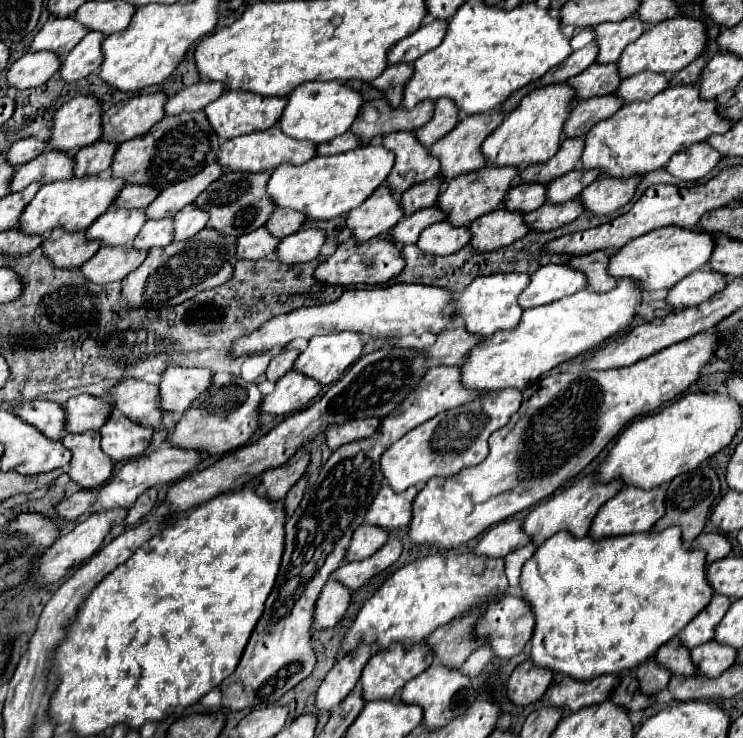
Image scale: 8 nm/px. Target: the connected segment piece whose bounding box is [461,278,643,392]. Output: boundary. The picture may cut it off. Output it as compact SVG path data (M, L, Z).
M623 278L613 290L599 294L589 288L557 302L529 308L523 312L519 326L511 332L495 332L477 344L469 360L461 364L463 384L477 390L523 390L529 382L537 380L551 368L603 344L607 338L619 334L633 324L637 308L643 302L643 288L633 278Z

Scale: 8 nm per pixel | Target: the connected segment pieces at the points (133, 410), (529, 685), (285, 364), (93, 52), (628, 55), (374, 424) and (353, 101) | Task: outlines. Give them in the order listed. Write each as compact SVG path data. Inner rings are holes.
M127 378L113 386L107 398L115 402L115 408L129 416L133 422L153 430L165 428L163 418L167 416L167 412L159 410L159 388L155 384Z
M527 660L513 670L507 682L507 698L517 706L533 704L543 698L551 680L553 680L551 670L539 668Z
M291 348L291 350L283 350L281 354L273 356L271 358L271 364L267 368L267 380L269 382L277 382L283 374L287 374L291 370L291 366L295 364L295 358L299 356L299 350L297 348Z
M89 32L69 54L61 60L59 78L63 82L77 82L99 70L103 54L101 54L103 34Z
M675 16L671 20L663 20L659 24L649 26L635 42L631 42L623 54L619 56L619 74L625 78L631 78L631 74L639 72L657 72L657 74L675 74L681 68L685 68L689 62L693 62L705 48L705 26L701 20L693 20L687 16Z
M377 418L351 420L351 422L345 422L341 426L329 426L327 432L325 432L329 450L337 450L339 446L343 446L347 442L369 438L377 428L379 428L379 420Z
M305 82L303 86L297 86L295 92L287 98L287 106L277 126L283 134L295 140L309 140L315 144L329 142L331 138L349 130L361 104L361 94L343 86L341 82Z

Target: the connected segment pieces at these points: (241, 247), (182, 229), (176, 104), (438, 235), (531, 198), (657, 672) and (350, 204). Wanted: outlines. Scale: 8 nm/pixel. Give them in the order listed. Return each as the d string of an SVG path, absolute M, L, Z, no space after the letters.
M259 228L255 232L249 232L241 238L237 238L237 244L235 244L237 260L265 258L265 256L273 254L277 244L279 244L279 238L273 238L265 228Z
M193 204L185 206L183 210L179 210L173 216L173 226L175 226L175 234L173 234L173 242L183 242L191 236L195 236L199 230L203 230L207 224L207 214L199 212L199 208L195 208Z
M201 80L193 86L179 90L165 102L165 114L181 114L181 112L197 112L203 110L209 102L217 100L223 94L225 86L221 82L207 82Z
M437 222L433 226L429 226L427 230L423 230L423 234L419 236L417 248L425 254L433 254L433 256L449 256L459 252L463 246L467 246L471 234L465 226L461 228L453 228L447 222Z
M515 184L507 190L507 196L503 200L503 208L509 212L521 212L527 214L531 210L537 210L545 204L545 186L541 184Z
M647 660L643 662L639 668L637 668L637 680L639 680L639 690L645 694L645 696L655 696L659 694L667 682L671 678L671 672L657 666L653 660Z
M359 146L339 156L315 156L307 164L281 164L267 182L267 194L275 206L297 210L307 220L333 220L361 206L371 192L377 190L391 172L395 162L393 152L383 146Z

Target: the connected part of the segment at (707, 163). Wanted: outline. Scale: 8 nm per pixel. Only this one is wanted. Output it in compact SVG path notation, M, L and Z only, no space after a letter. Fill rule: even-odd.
M701 142L701 144L689 146L687 150L681 150L679 154L673 154L665 170L677 180L695 182L707 176L717 166L719 160L721 160L721 154L715 152L707 142Z

